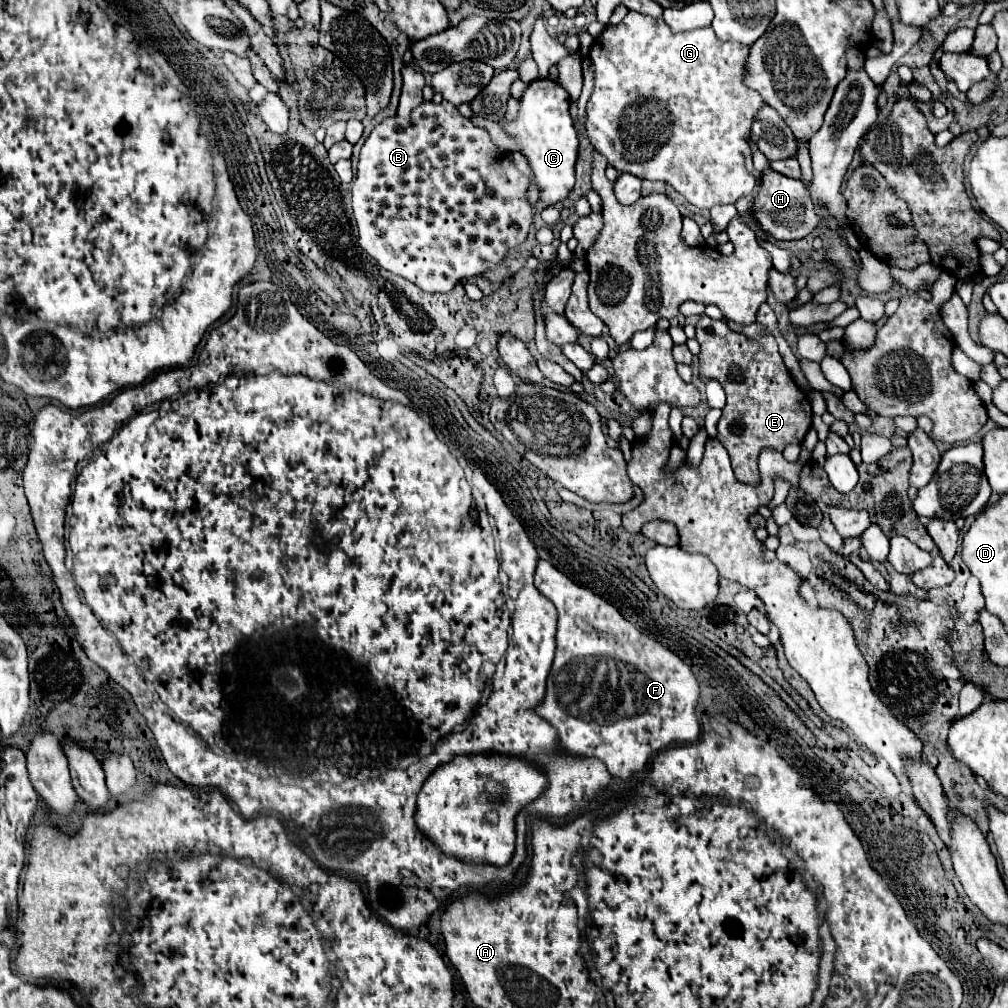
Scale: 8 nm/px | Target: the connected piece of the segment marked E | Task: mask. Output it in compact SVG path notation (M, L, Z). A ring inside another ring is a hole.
M701 315L697 323L697 341L701 345L701 381L707 383L715 379L727 393L727 405L723 407L723 415L717 425L717 439L729 451L737 481L757 485L761 479L757 469L757 457L761 449L771 447L783 451L791 443L803 443L803 437L811 427L811 403L795 385L777 351L777 341L771 335L753 341L743 333L731 331L723 319L715 321L707 315Z

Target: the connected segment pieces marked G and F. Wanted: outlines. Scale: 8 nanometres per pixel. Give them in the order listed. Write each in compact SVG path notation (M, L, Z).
M629 11L625 15L625 19L617 27L609 25L595 39L595 45L591 47L591 53L589 53L589 57L593 61L593 67L595 67L595 89L593 89L593 95L589 97L589 103L587 103L587 121L585 121L585 125L587 125L587 135L589 135L595 151L601 153L609 161L609 165L613 165L615 169L621 169L621 173L631 173L635 177L651 179L651 181L665 181L675 191L679 191L691 205L695 205L699 209L711 209L713 205L735 203L739 197L753 195L757 183L755 183L751 147L745 141L745 137L749 135L753 115L763 105L763 101L761 101L757 91L753 91L753 89L743 85L747 53L749 53L747 45L733 43L733 41L721 41L721 39L717 39L717 35L713 33L711 27L683 31L683 33L673 33L661 17L653 19L649 15L643 15L643 13L637 13L637 11Z
M539 559L535 587L553 601L559 613L555 661L547 679L547 695L537 707L537 713L559 731L559 741L569 755L597 757L613 777L629 779L637 771L643 771L657 751L675 743L685 745L697 741L701 731L695 715L699 685L691 669L683 667L683 661L673 651L643 635L611 603L571 581L549 561Z

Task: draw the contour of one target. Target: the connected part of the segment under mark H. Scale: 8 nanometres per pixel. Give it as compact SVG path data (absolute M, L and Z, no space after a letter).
M763 169L761 173L761 185L757 187L757 193L751 203L751 213L759 227L777 241L795 241L807 237L817 225L819 217L815 213L815 203L809 197L809 189L801 179L785 177L773 169Z

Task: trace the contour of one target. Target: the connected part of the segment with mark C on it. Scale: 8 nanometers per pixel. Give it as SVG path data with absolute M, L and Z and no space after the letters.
M551 79L533 81L521 97L521 109L515 121L501 123L503 129L517 139L521 151L527 155L537 183L541 187L541 201L555 205L563 201L575 183L575 161L577 161L577 133L569 115L569 93Z

